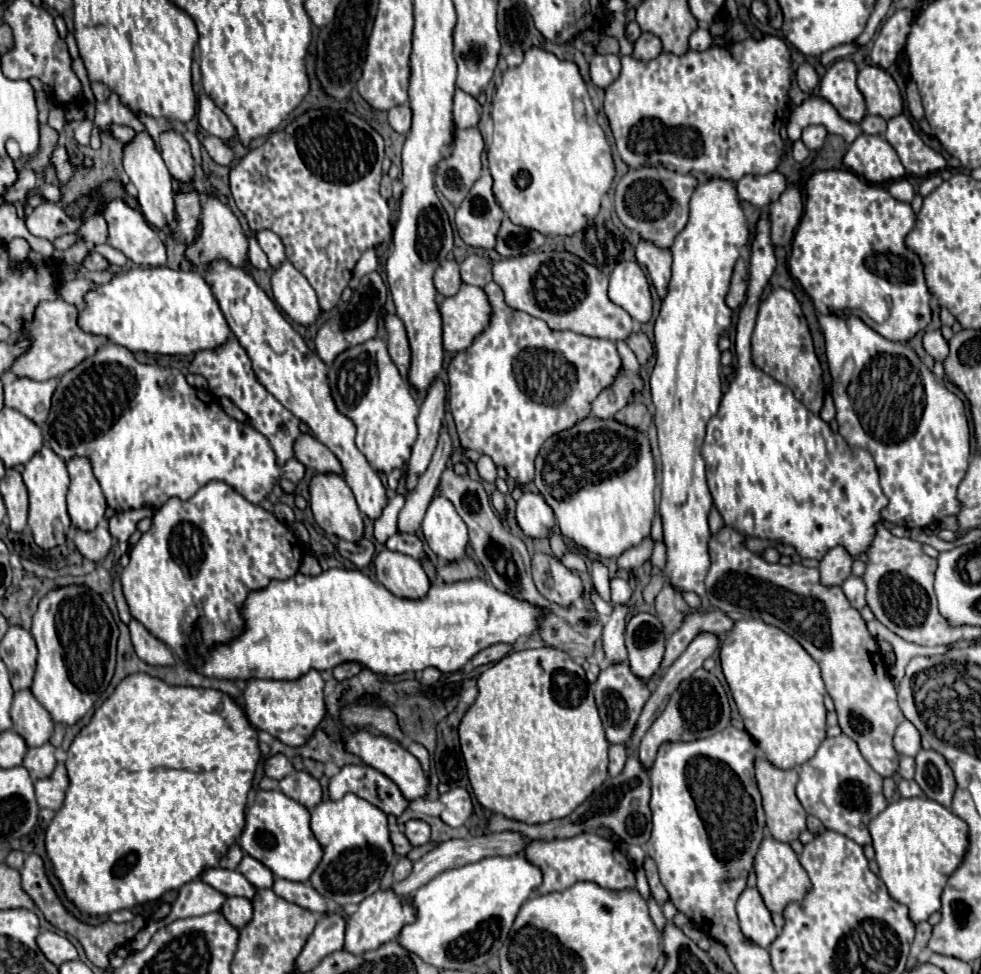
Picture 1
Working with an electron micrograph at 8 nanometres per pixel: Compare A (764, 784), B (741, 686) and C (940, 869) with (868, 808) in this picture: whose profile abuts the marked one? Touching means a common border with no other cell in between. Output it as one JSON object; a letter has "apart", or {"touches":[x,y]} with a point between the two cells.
{"A":{"touches":[796,795]},"B":{"touches":[813,754]},"C":{"touches":[872,819]}}

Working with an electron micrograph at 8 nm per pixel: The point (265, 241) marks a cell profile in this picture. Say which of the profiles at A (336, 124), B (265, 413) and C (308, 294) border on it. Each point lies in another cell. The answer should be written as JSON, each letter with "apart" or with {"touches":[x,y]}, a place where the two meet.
{"A":{"touches":[277,235]},"B":"apart","C":{"touches":[280,263]}}

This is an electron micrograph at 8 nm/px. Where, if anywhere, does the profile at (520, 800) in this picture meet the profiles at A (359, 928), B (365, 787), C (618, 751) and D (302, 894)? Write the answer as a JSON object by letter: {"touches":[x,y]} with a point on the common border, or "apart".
{"A":"apart","B":"apart","C":{"touches":[608,759]},"D":"apart"}

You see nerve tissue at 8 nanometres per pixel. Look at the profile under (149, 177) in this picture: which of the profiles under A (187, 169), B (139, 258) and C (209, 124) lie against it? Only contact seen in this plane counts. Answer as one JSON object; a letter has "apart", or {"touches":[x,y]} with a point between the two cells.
{"A":{"touches":[165,166]},"B":{"touches":[147,220]},"C":"apart"}

